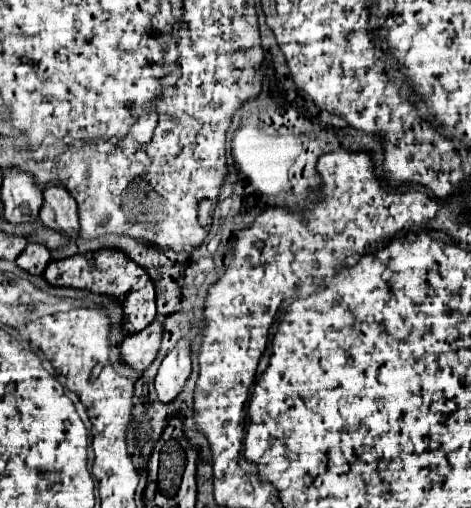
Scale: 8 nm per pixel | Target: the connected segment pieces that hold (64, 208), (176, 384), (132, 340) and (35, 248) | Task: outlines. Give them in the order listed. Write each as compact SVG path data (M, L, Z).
M48 184L44 188L44 202L40 208L40 220L44 226L60 230L64 234L78 234L78 210L76 200L70 196L70 192L62 184Z
M180 338L176 346L164 356L156 374L156 392L160 402L170 402L182 390L186 378L190 376L190 340Z
M156 318L154 322L150 322L150 326L140 330L138 334L126 336L122 342L122 360L136 370L146 370L158 354L162 334L164 334L162 320Z
M30 242L26 250L16 258L16 264L30 272L30 274L42 274L50 262L50 248L40 244L40 242Z

